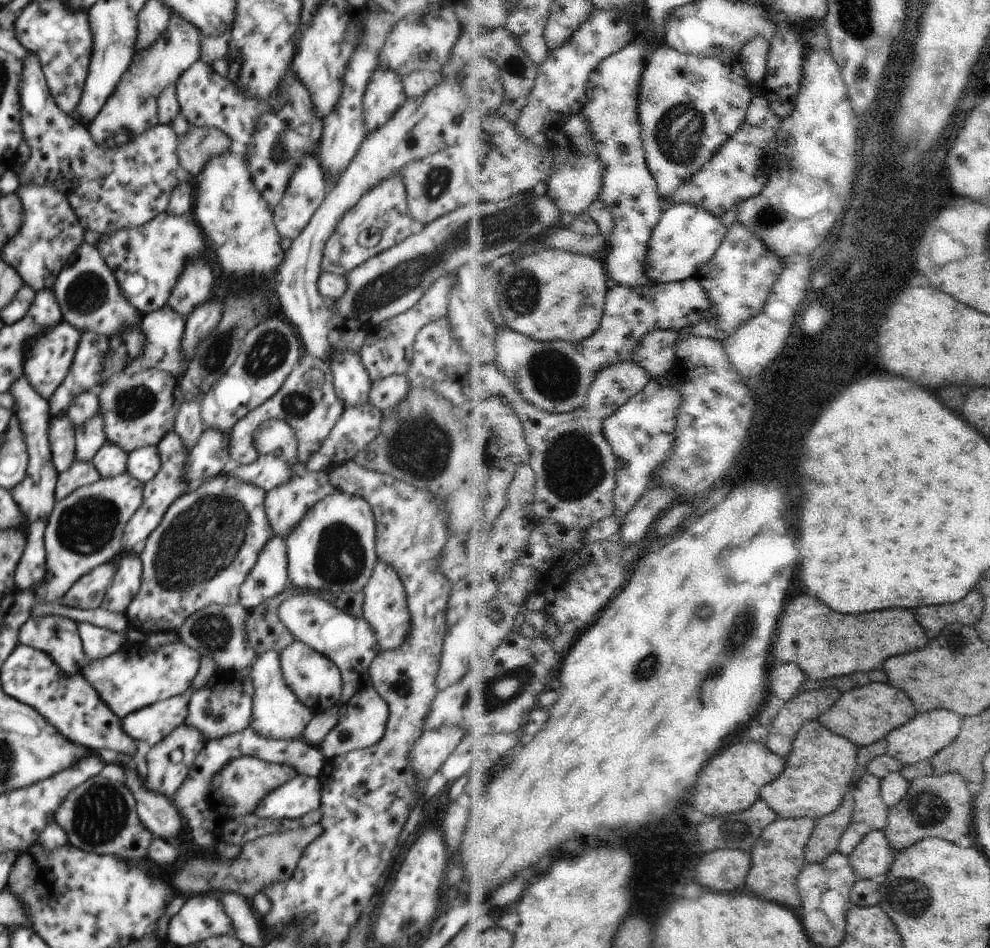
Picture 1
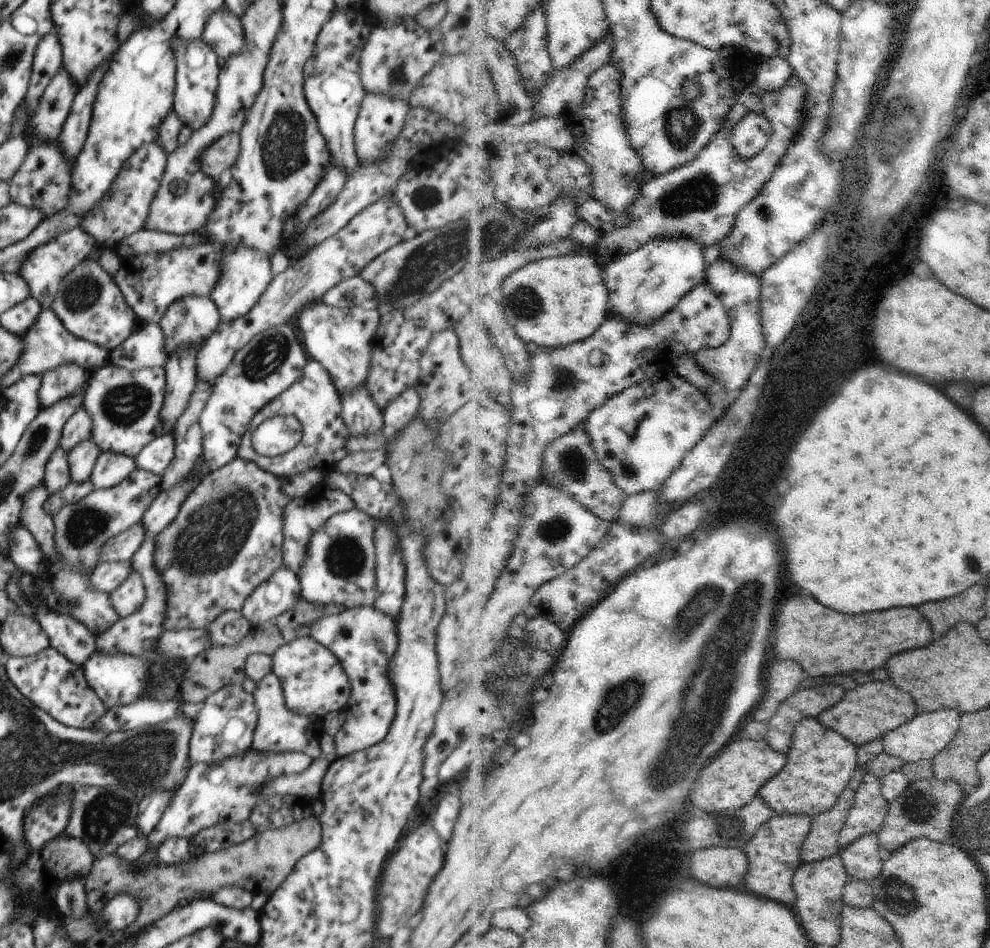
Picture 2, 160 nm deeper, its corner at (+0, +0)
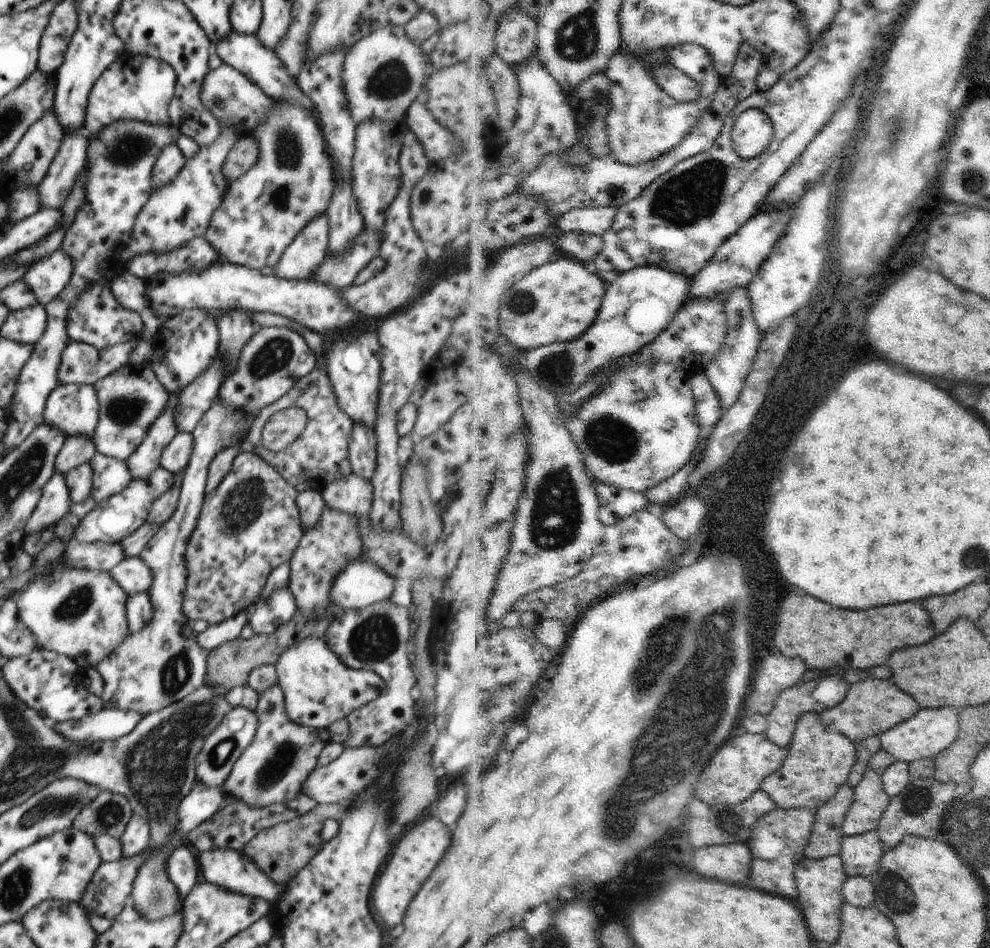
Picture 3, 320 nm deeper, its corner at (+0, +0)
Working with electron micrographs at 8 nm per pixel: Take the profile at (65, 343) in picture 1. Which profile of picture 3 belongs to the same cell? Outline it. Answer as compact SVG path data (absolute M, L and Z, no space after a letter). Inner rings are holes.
M66 383L48 395L42 424L54 427L65 438L85 436L93 442L99 421L99 402L93 385Z

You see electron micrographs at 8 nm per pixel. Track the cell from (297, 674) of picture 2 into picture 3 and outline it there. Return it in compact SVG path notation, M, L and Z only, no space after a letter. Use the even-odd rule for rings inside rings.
M306 637L287 648L275 664L277 685L285 698L288 716L298 724L327 728L361 706L376 700L385 688L383 678L374 671L346 666L330 650L325 639Z

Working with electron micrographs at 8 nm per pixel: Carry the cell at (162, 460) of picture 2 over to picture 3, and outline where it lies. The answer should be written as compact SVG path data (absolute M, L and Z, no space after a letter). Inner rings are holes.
M178 431L162 451L161 466L175 475L182 475L193 453L193 442L192 433Z

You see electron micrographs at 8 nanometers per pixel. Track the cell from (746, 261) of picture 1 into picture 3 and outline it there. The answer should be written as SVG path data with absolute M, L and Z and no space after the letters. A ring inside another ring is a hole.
M749 287L739 288L726 293L727 302L724 303L730 321L730 334L723 352L711 363L705 362L701 375L710 380L720 395L724 412L730 410L745 390L747 380L753 371L757 356L761 350L762 341L766 332L758 324L753 311L753 302L749 295Z

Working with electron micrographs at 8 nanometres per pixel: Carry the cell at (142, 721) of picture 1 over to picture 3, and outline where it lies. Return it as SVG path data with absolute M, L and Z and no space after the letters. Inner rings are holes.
M102 708L80 720L57 723L51 721L50 726L56 733L72 743L84 743L85 741L101 743L132 732L142 716L144 715L138 715L134 711Z

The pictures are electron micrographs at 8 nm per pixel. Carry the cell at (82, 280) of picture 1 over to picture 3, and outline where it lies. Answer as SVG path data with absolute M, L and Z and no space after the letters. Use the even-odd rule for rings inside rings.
M91 284L78 301L69 306L67 316L67 333L70 340L86 343L97 349L105 349L126 341L142 340L142 319L137 312L122 308L115 299L109 286Z

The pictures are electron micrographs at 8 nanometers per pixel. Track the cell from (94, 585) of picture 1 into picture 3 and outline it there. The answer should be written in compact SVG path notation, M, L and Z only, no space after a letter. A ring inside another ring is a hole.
M138 557L122 559L110 574L128 595L148 593L153 583L152 571Z

